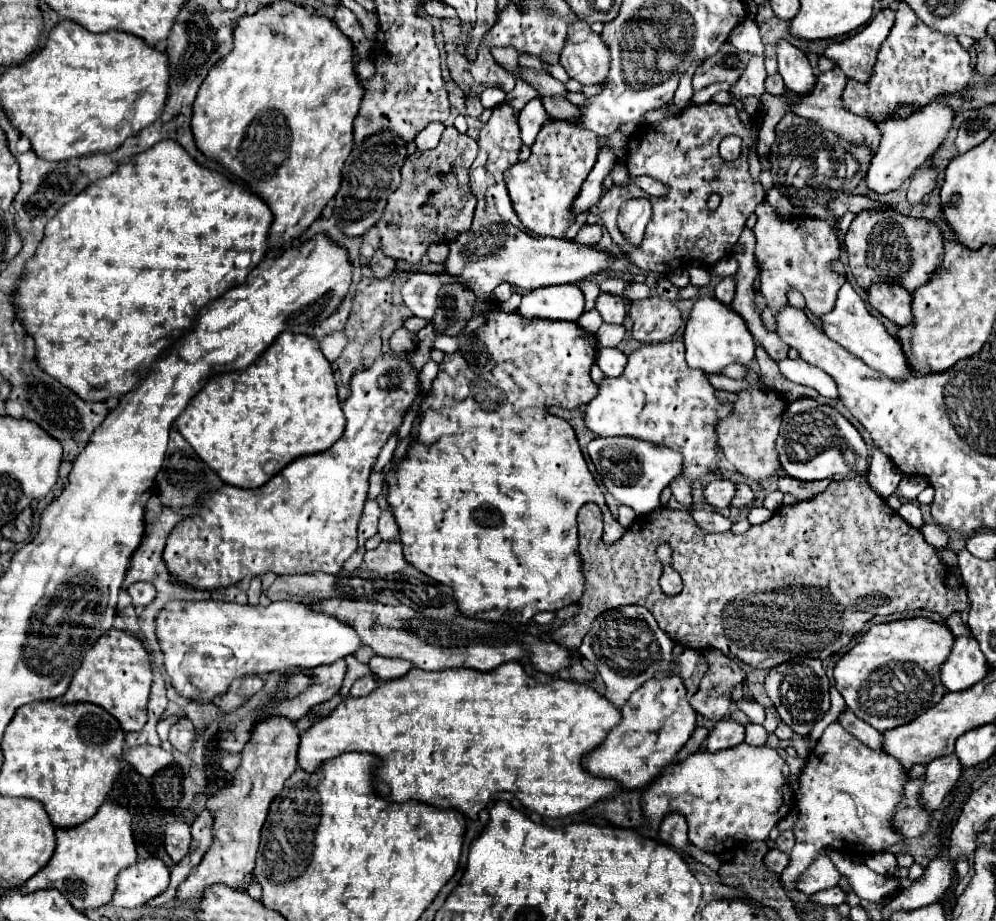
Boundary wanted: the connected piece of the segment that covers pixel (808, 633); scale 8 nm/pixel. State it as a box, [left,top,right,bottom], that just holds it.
[552,477,968,671]

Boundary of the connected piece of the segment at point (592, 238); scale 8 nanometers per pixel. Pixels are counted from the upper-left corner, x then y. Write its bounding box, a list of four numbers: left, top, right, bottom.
[574,225,602,245]

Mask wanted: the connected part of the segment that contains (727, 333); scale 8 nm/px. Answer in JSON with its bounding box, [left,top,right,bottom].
[684,297,754,375]

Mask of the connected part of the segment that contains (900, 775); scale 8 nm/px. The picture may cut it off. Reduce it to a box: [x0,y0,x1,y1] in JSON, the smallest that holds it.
[782,723,908,893]

